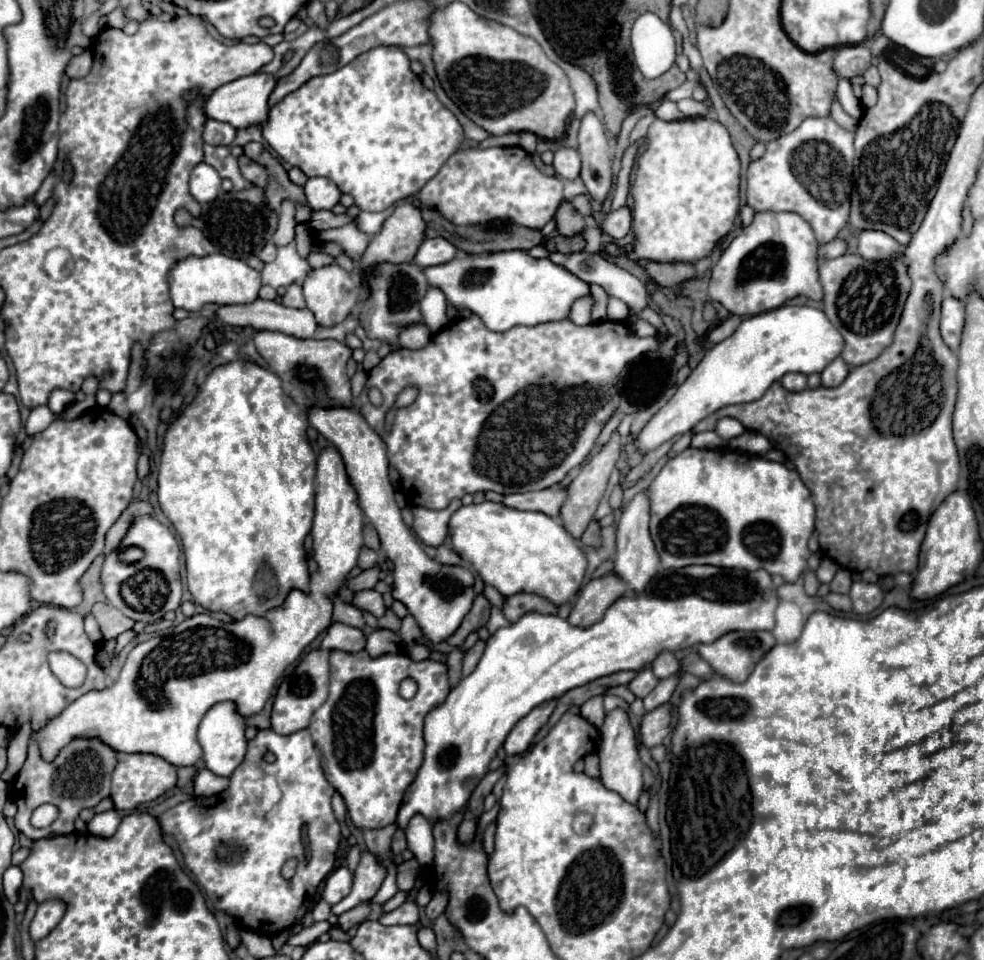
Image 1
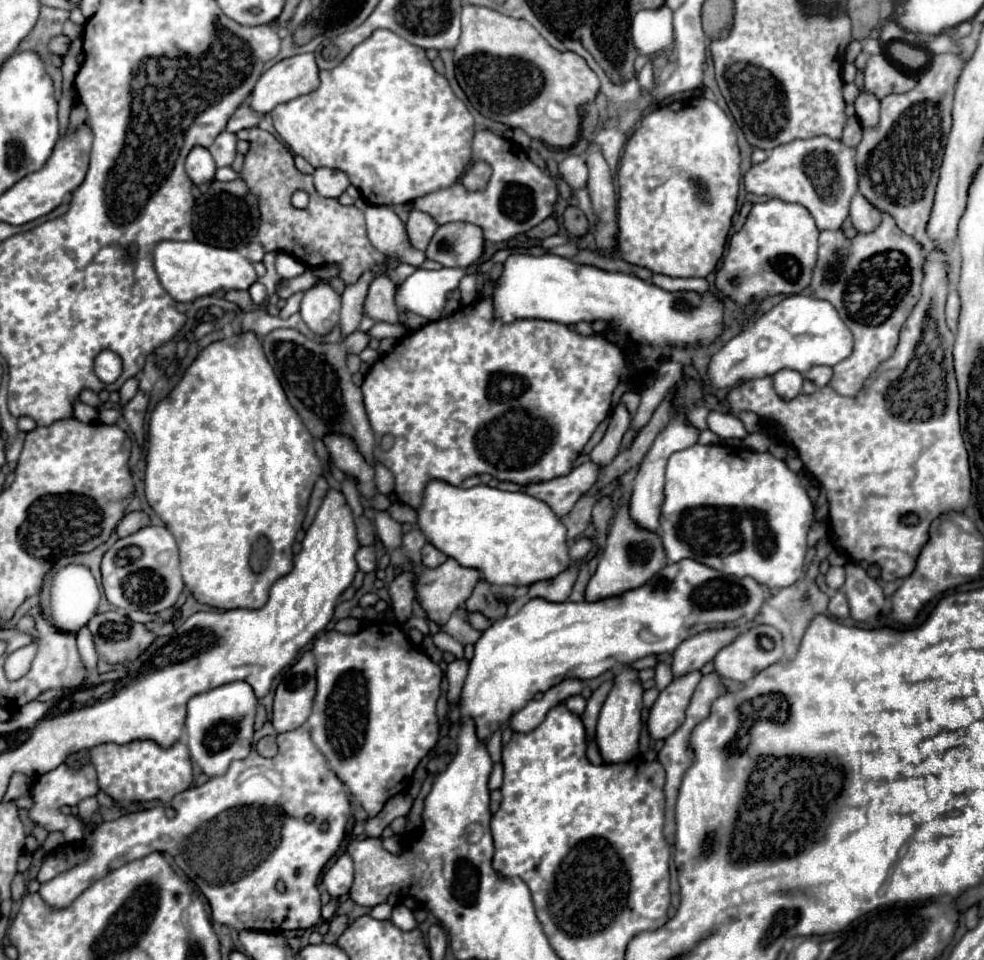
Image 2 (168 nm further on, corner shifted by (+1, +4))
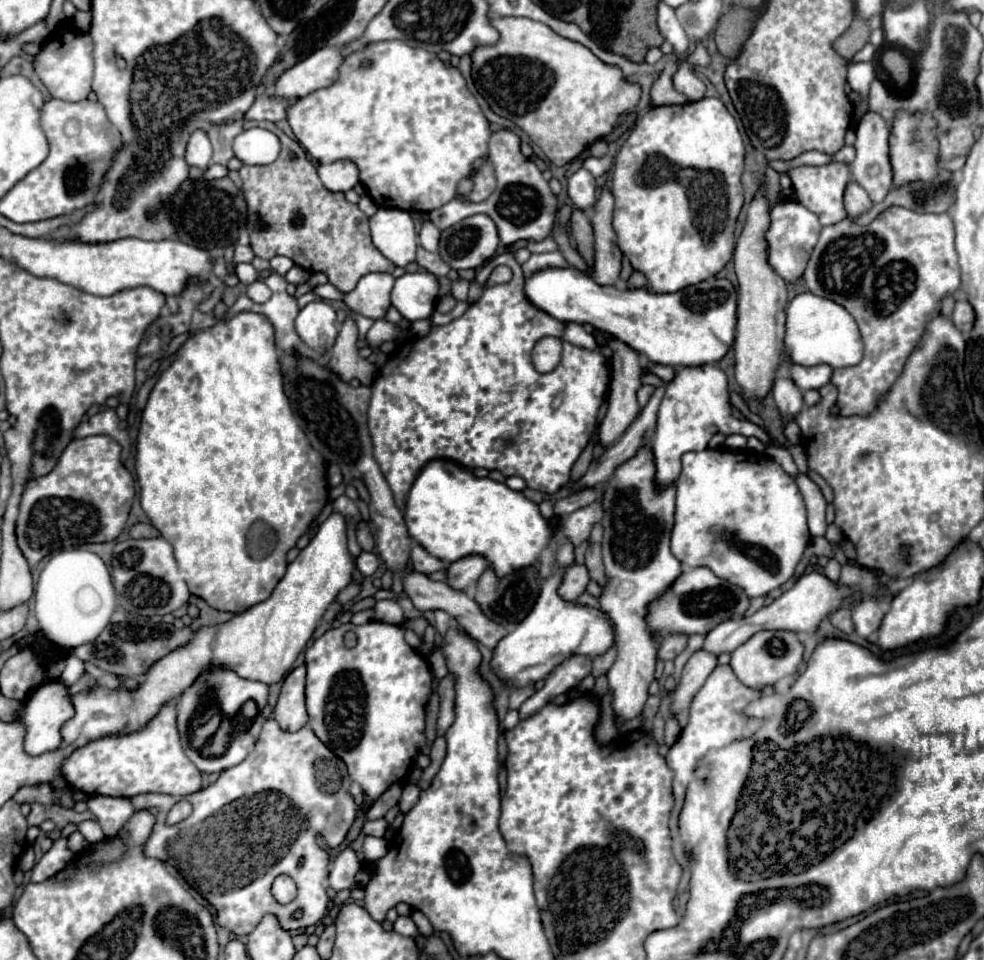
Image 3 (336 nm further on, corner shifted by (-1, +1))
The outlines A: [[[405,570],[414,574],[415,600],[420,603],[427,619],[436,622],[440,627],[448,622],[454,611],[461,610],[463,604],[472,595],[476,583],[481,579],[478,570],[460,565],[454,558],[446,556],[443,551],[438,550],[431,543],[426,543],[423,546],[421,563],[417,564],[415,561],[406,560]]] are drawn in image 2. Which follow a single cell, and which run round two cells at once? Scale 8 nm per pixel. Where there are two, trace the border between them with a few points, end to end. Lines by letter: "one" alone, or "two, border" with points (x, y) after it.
A: two, border (449, 557), (435, 567), (420, 564)

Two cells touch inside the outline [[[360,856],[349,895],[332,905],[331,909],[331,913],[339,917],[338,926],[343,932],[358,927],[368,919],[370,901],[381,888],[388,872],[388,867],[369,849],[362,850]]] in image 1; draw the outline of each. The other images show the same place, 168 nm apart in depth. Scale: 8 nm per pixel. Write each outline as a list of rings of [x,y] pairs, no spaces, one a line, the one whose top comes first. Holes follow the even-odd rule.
[[[369,849],[362,850],[360,856],[354,872],[353,887],[349,895],[338,904],[332,905],[332,914],[341,916],[358,904],[370,903],[387,876],[388,867],[379,861],[379,857]]]
[[[370,903],[358,904],[351,908],[351,910],[344,912],[341,916],[338,916],[338,926],[343,932],[351,930],[354,926],[358,927],[361,922],[365,922],[370,914]]]

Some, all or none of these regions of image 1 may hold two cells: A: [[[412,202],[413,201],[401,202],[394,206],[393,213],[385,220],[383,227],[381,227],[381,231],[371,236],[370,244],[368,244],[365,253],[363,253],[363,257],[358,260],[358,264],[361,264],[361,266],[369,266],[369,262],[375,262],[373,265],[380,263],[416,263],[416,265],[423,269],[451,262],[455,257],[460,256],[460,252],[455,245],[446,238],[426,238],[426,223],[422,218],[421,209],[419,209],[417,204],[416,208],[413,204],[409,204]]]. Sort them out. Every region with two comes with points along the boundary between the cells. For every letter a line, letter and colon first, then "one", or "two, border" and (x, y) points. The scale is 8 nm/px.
A: two, border (426, 238), (420, 243), (413, 259), (414, 262)

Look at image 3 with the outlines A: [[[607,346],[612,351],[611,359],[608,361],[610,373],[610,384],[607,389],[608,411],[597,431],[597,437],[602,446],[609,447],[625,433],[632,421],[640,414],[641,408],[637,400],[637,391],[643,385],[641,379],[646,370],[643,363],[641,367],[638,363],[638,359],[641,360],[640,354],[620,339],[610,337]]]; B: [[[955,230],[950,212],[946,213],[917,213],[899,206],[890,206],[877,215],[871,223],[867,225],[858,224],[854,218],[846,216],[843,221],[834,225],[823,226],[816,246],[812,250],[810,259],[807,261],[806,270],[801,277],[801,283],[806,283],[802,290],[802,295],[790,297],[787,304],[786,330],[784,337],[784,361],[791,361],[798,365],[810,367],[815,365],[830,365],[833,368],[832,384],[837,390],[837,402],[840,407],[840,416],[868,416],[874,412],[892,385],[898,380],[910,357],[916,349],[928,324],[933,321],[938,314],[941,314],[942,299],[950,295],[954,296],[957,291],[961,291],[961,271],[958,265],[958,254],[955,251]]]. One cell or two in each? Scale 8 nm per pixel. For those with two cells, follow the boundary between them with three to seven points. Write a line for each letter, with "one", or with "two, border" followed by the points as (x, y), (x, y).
A: one
B: two, border (805, 290), (838, 302), (857, 324), (863, 344), (862, 359), (852, 366), (833, 370)

